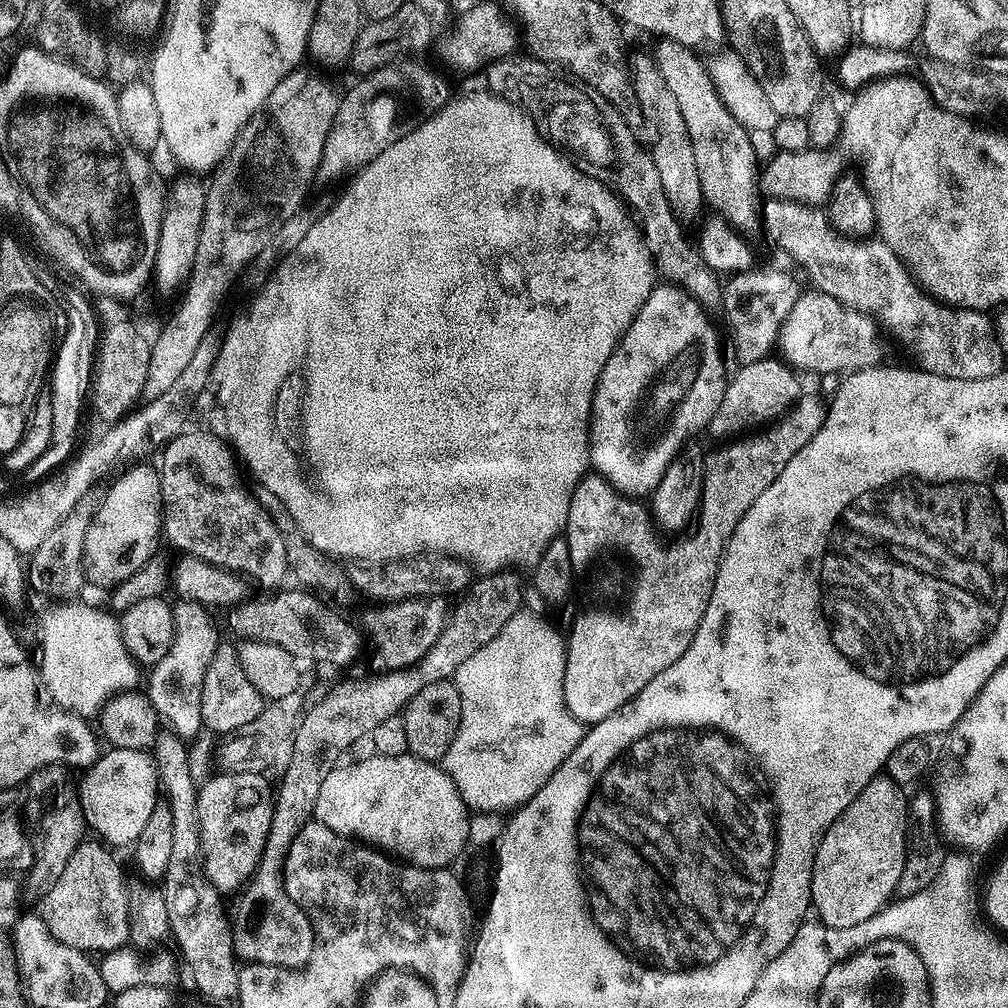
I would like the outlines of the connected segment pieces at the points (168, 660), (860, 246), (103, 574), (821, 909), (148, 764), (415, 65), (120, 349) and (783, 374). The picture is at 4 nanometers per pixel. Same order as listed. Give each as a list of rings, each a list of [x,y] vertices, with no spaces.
[[[181,600],[179,603],[175,605],[172,609],[172,621],[174,622],[174,638],[170,642],[170,650],[166,650],[166,658],[162,658],[160,661],[158,661],[157,664],[151,665],[150,671],[152,672],[149,674],[147,673],[146,676],[146,684],[148,680],[148,689],[146,689],[146,695],[148,698],[148,701],[152,703],[152,709],[156,712],[157,717],[161,721],[164,720],[167,725],[167,727],[171,730],[175,736],[180,737],[181,740],[188,742],[191,741],[193,738],[199,737],[202,732],[202,725],[204,722],[204,719],[202,718],[202,682],[206,682],[206,670],[210,666],[210,662],[214,658],[214,654],[216,653],[217,647],[218,647],[218,639],[216,640],[216,630],[215,628],[208,622],[207,620],[207,612],[209,612],[205,605],[202,604],[195,604],[194,602],[190,602],[189,600]]]
[[[765,199],[762,204],[762,224],[763,220],[765,234],[790,259],[797,260],[804,267],[805,274],[812,279],[811,287],[815,291],[830,294],[830,298],[838,298],[838,302],[859,312],[865,312],[885,333],[893,332],[916,355],[919,361],[917,363],[924,371],[963,380],[990,378],[1000,372],[1002,357],[989,317],[982,312],[975,312],[969,308],[954,308],[950,304],[933,299],[916,283],[908,268],[883,240],[846,236],[828,221],[827,211],[816,206],[797,204],[795,200]]]
[[[148,462],[133,464],[133,468],[125,467],[116,476],[121,475],[109,486],[104,501],[96,504],[96,513],[86,530],[84,574],[103,590],[115,588],[145,567],[156,552],[156,540],[158,544],[162,536],[159,471]]]
[[[877,778],[824,831],[812,868],[811,907],[820,915],[820,924],[827,928],[858,926],[888,907],[897,895],[904,856],[910,850],[906,839],[910,832],[908,806],[905,793],[896,784]]]
[[[121,748],[107,749],[97,757],[91,767],[85,769],[78,788],[77,803],[84,816],[85,825],[99,835],[97,836],[105,845],[114,846],[133,845],[139,838],[144,825],[158,803],[158,777],[155,763],[143,752],[122,750]]]
[[[401,58],[394,64],[382,66],[376,72],[367,73],[348,93],[340,96],[338,114],[330,128],[330,134],[323,150],[319,175],[328,180],[336,180],[346,172],[355,170],[369,164],[386,146],[406,138],[418,127],[425,118],[431,118],[447,106],[453,99],[454,92],[448,89],[448,80],[440,72],[435,72],[428,64],[423,64],[420,58]]]
[[[116,327],[108,334],[103,348],[98,351],[98,359],[94,364],[94,379],[90,384],[90,404],[96,407],[96,412],[105,421],[105,425],[111,426],[117,420],[124,419],[141,403],[146,386],[146,374],[150,370],[150,354],[152,345],[147,335],[130,327]]]
[[[767,358],[749,365],[739,365],[736,370],[725,383],[722,402],[714,414],[712,423],[706,429],[707,435],[712,435],[716,440],[724,440],[723,442],[755,433],[771,425],[802,395],[800,384],[796,381],[797,373],[783,359]]]

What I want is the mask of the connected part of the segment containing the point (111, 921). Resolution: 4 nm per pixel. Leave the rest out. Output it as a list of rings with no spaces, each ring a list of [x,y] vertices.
[[[95,843],[78,844],[58,882],[38,904],[38,915],[46,922],[50,934],[58,942],[85,954],[105,954],[129,943],[130,893],[124,872],[112,852],[103,843]]]

